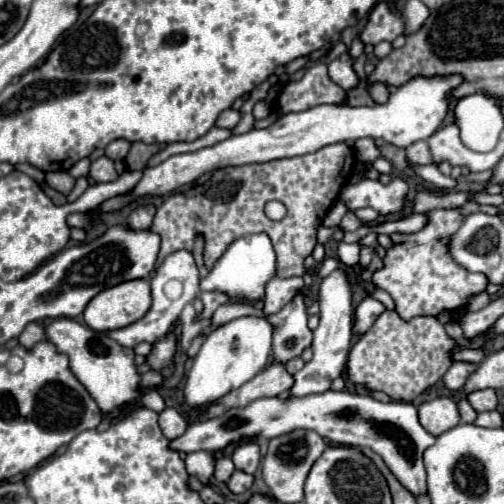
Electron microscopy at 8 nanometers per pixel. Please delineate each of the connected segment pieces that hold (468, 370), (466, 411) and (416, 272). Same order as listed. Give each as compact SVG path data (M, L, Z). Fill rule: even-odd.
M455 361L455 363L447 369L447 373L445 373L445 377L443 377L445 387L451 389L451 391L459 391L459 389L465 385L465 379L467 379L475 369L477 369L475 363Z
M465 397L459 401L459 413L461 413L461 423L473 423L477 417L475 409L469 405L469 401Z
M441 209L441 211L429 211L429 225L413 235L391 235L391 239L397 239L395 247L387 251L385 267L373 273L373 283L387 291L395 305L401 319L411 319L417 315L439 315L439 311L455 311L461 305L467 305L469 299L487 287L485 275L469 273L461 265L453 263L449 255L449 247L445 247L445 239L457 231L457 227L463 223L463 217L459 209ZM401 239L417 239L417 243L401 243Z

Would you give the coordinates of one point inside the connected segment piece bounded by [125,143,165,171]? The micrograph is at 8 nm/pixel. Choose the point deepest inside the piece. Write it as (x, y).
(137, 157)

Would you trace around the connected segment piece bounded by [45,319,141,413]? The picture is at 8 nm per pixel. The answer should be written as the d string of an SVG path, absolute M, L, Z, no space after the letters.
M53 319L49 325L45 325L47 339L55 345L57 353L65 353L69 357L69 369L77 379L81 379L83 387L97 399L97 405L101 411L109 413L111 409L133 403L139 399L139 373L133 363L133 349L121 347L117 341L113 341L107 333L91 331L85 325L75 323L73 319Z

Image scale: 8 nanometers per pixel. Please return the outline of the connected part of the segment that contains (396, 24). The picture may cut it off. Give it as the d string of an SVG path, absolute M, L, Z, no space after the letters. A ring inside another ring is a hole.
M377 3L375 9L369 13L369 23L361 31L363 43L381 43L381 41L393 41L401 35L401 17L395 15L387 3Z

